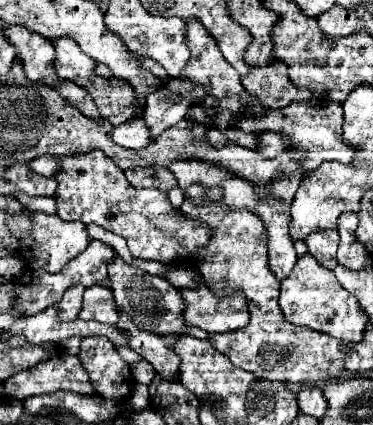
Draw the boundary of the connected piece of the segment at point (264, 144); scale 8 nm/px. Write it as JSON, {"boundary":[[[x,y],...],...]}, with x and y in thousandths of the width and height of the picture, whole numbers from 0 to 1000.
{"boundary":[[[710,311],[689,325],[689,358],[700,372],[737,372],[764,348],[769,348],[769,329],[759,329],[737,311]]]}

